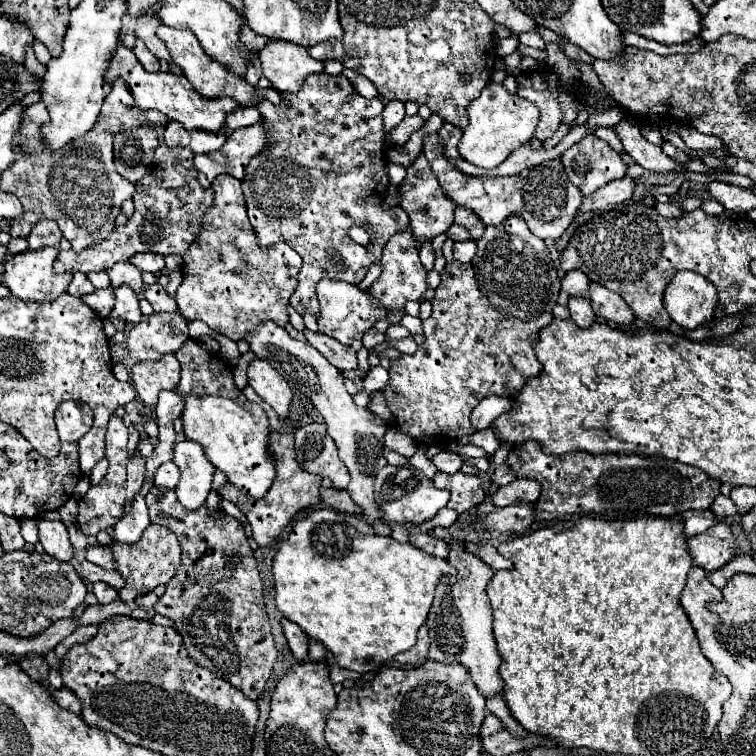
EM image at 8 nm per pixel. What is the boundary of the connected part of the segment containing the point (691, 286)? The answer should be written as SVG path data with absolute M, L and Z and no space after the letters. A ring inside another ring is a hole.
M678 272L664 292L664 306L670 318L682 328L694 330L714 318L718 302L716 288L700 274Z

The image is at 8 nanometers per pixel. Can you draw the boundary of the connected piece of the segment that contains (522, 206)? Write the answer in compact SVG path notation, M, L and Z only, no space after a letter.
M428 134L422 140L422 154L430 162L430 168L434 170L436 180L442 186L444 194L456 206L472 210L484 222L484 226L490 226L490 224L498 226L508 216L518 214L526 220L528 228L536 236L540 236L542 240L556 240L568 228L568 224L572 222L572 218L576 216L576 212L582 204L582 194L566 178L566 172L564 172L560 160L548 160L540 166L522 170L520 174L514 174L514 176L496 176L496 178L480 176L480 178L474 178L474 176L466 176L466 174L458 172L452 164L448 164L448 160L444 158L442 153L443 145L444 141L438 134Z

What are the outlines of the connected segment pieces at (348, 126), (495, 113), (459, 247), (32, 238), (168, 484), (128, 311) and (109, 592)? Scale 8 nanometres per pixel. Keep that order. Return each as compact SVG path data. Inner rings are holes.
M320 72L308 76L304 86L296 94L282 94L280 106L272 106L272 102L262 100L256 108L260 110L266 134L280 134L280 140L276 140L268 150L256 154L246 168L246 176L242 178L242 190L248 218L262 248L276 242L288 242L288 246L292 246L302 256L304 266L300 272L298 288L292 294L292 306L300 314L310 310L316 318L320 318L316 284L322 278L360 284L368 268L380 262L382 248L390 240L390 236L408 228L408 216L400 206L384 208L384 202L388 198L388 156L384 148L382 124L384 104L380 102L380 98L368 100L360 96L346 80L346 76L330 76L326 72ZM284 208L288 208L286 214L282 214ZM352 226L370 226L370 246L360 246L350 240L348 230ZM330 250L342 258L346 270L336 270L336 264L328 258Z
M496 82L486 84L484 92L476 100L472 100L472 104L468 104L466 114L468 114L468 126L464 128L464 134L458 142L458 154L466 162L480 168L498 166L516 148L526 144L532 138L540 118L538 108L532 102L506 92L504 86Z
M466 240L466 242L454 242L454 258L458 262L470 262L476 254L476 242Z
M38 220L32 226L30 234L28 234L28 244L30 244L32 250L44 248L44 246L60 248L60 238L62 238L62 232L60 232L56 222L52 222L52 220Z
M166 462L158 468L156 476L154 476L154 486L160 486L160 488L176 488L180 480L180 472L178 472L178 466L174 462Z
M124 286L124 288L116 288L116 306L114 306L114 314L130 324L138 324L142 318L142 312L138 308L138 298L132 292L132 288Z
M96 582L94 588L92 588L92 592L98 598L98 604L110 604L110 602L118 600L118 592L112 586L104 584L104 582Z

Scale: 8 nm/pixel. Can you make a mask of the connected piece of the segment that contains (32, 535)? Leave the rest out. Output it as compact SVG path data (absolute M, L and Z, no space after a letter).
M26 518L21 521L20 532L26 542L36 544L39 541L37 523L38 520L34 518Z

